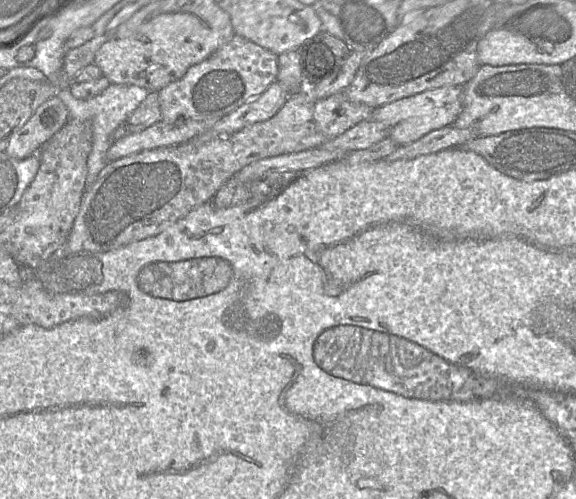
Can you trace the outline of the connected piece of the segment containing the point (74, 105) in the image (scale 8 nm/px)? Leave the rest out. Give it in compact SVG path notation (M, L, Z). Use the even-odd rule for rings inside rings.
M110 84L102 93L89 99L77 99L69 89L58 90L58 96L68 108L69 119L87 122L92 128L92 149L87 161L86 188L96 181L108 162L107 151L114 142L114 131L131 116L148 94L149 91L145 88L127 84Z

